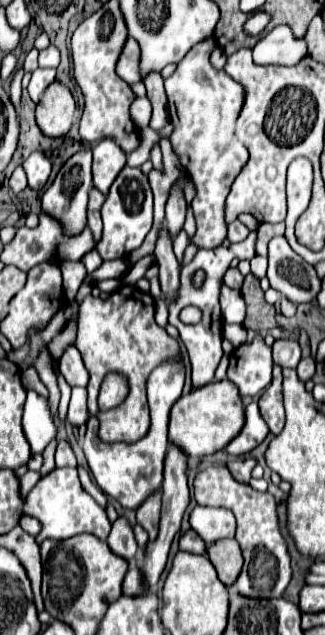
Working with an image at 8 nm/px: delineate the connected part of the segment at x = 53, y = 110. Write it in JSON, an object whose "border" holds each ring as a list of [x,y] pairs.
{"border":[[[54,80],[36,106],[36,122],[40,130],[50,138],[66,136],[74,122],[74,112],[76,102],[70,88]]]}

